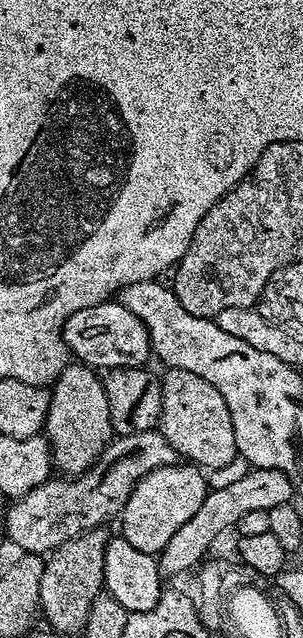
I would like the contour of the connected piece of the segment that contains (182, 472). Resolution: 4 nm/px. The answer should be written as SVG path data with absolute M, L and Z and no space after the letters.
M177 462L170 466L162 466L158 470L150 470L150 474L146 474L136 484L126 506L120 512L118 525L120 524L119 535L122 539L130 542L130 546L135 546L137 550L142 550L142 554L156 556L166 546L166 542L170 542L170 538L178 534L182 522L190 522L190 518L194 518L195 512L202 507L202 502L208 497L210 483L208 484L207 478L203 475L207 476L191 462Z

